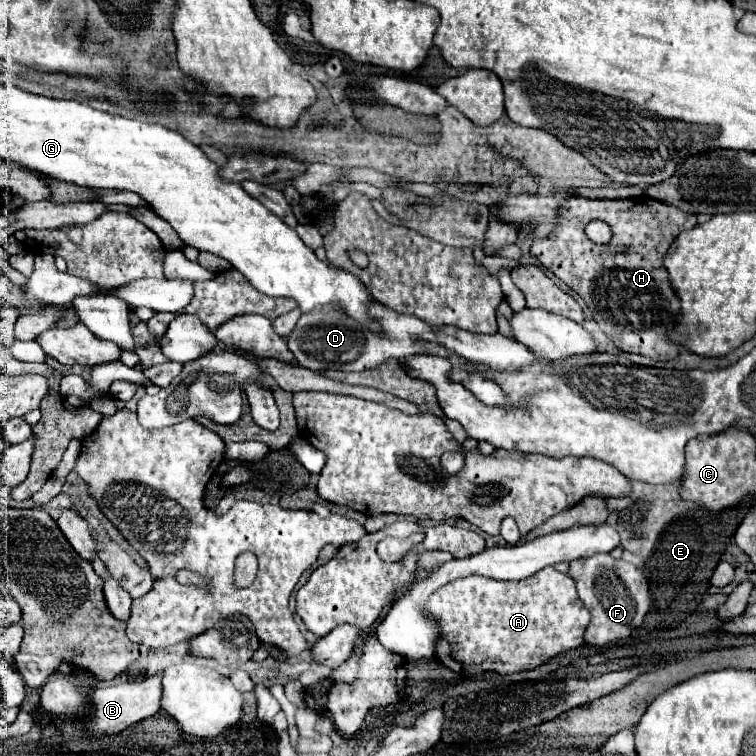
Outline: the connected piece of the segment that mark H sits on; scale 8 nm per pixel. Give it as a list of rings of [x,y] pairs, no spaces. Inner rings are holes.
[[[640,195],[634,199],[620,199],[620,201],[618,199],[592,201],[584,197],[572,197],[566,211],[562,211],[562,227],[558,227],[558,231],[552,231],[544,239],[536,239],[530,253],[586,301],[586,305],[594,315],[594,321],[620,351],[640,353],[654,361],[670,361],[676,359],[676,343],[668,339],[668,333],[672,331],[676,315],[680,311],[680,301],[670,287],[668,271],[662,265],[662,257],[668,251],[670,243],[678,237],[678,233],[692,227],[696,227],[696,215],[684,213],[678,207],[666,203],[658,203],[648,195]],[[594,219],[606,221],[610,225],[612,229],[610,243],[596,245],[586,237],[584,227]]]

